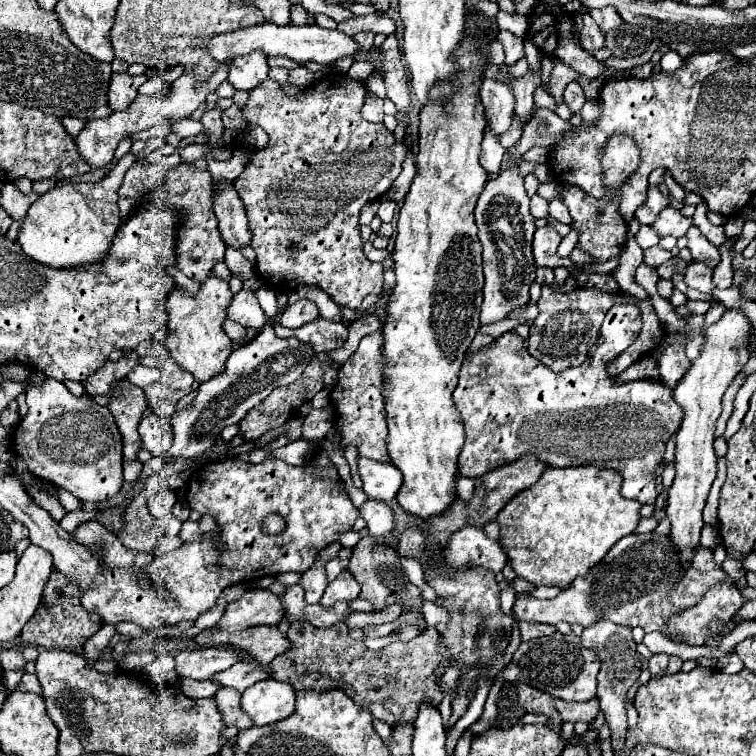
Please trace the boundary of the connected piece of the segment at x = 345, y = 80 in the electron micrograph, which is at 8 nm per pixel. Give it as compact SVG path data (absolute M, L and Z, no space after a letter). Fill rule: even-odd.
M327 73L299 97L287 95L283 87L271 79L265 79L259 87L249 91L249 103L243 107L243 117L247 123L259 125L267 131L269 147L249 155L249 163L233 187L245 205L249 229L253 233L253 249L259 261L259 275L281 293L293 291L301 283L319 285L335 303L349 309L359 309L369 293L381 297L383 265L365 259L359 211L365 203L377 201L387 189L391 189L403 169L401 165L409 155L409 147L405 141L397 141L383 123L363 121L360 108L366 93L362 82L343 73ZM291 249L297 249L297 255L291 255Z

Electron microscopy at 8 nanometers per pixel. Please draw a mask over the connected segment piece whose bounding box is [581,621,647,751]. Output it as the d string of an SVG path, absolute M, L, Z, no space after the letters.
M599 621L587 627L581 635L581 641L587 649L595 651L601 659L601 667L597 675L597 699L601 703L601 709L611 729L611 745L615 751L619 751L623 747L625 729L627 729L627 715L625 715L625 705L623 705L625 695L627 695L627 689L637 681L637 677L647 669L647 659L639 655L631 629L619 627L611 621Z

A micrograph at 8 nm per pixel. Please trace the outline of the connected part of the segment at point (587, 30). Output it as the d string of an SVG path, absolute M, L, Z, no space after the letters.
M589 11L583 13L583 31L581 31L581 47L589 53L603 47L603 33L599 31L599 25L591 19Z

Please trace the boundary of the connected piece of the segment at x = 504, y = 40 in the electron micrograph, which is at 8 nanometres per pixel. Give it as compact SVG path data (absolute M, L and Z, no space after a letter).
M497 31L493 37L505 47L505 57L507 57L505 63L507 65L515 65L523 57L523 39L515 37L509 31Z

